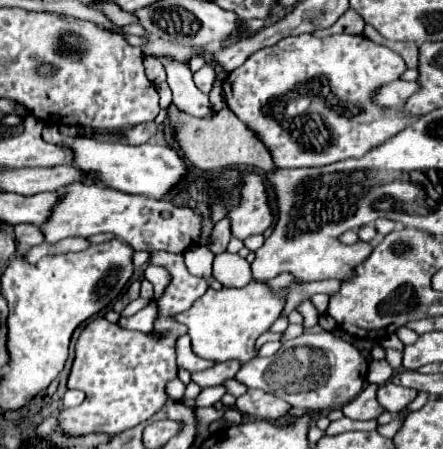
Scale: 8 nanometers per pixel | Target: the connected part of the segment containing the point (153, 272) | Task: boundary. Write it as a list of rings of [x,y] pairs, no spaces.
[[[149,265],[145,269],[145,275],[143,275],[147,281],[151,281],[155,285],[155,297],[157,299],[161,295],[161,289],[165,289],[170,281],[170,275],[166,269],[161,269],[161,267],[155,267],[155,265]]]

